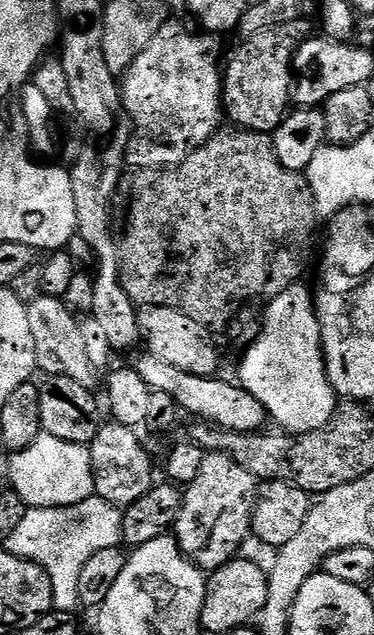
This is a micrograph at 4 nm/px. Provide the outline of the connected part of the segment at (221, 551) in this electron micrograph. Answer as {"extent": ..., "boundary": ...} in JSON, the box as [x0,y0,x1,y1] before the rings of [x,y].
{"extent":[174,453,258,573],"boundary":[[[227,453],[205,454],[202,465],[198,469],[192,482],[187,484],[182,495],[180,512],[176,518],[174,528],[174,538],[180,550],[205,573],[216,571],[224,563],[237,558],[240,546],[244,543],[244,538],[249,538],[252,530],[252,510],[256,504],[256,488],[258,480],[238,461],[232,459]]]}

